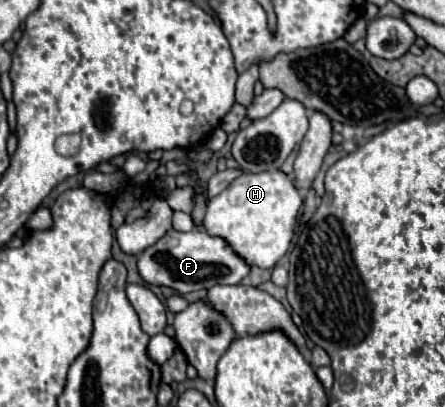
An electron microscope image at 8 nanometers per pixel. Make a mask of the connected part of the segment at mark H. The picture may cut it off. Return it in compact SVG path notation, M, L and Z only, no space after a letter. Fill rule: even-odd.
M282 170L242 174L224 192L208 202L204 226L208 234L222 236L248 264L274 268L276 262L288 252L288 246L294 238L302 202L304 200L294 180Z

